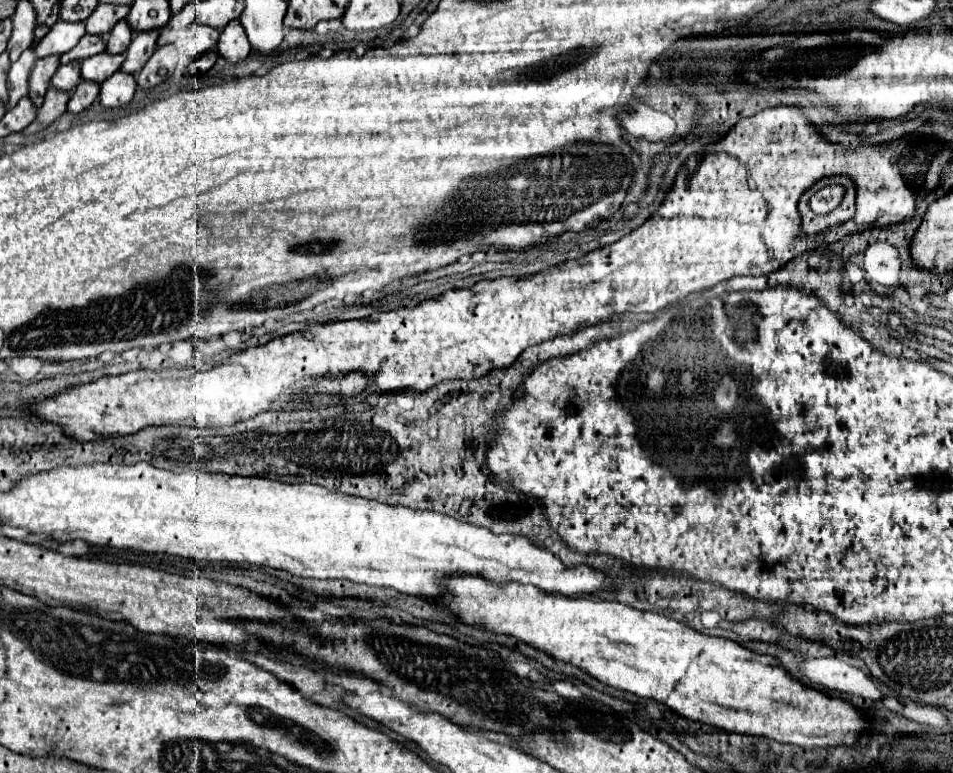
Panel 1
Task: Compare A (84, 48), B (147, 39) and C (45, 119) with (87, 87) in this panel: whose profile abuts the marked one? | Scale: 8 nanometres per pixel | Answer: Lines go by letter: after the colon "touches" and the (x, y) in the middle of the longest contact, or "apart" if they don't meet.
A: apart
B: apart
C: touches (68, 101)

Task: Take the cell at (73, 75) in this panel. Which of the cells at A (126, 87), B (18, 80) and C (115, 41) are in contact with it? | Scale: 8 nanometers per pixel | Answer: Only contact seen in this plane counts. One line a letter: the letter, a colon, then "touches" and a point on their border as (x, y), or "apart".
A: apart
B: apart
C: apart

